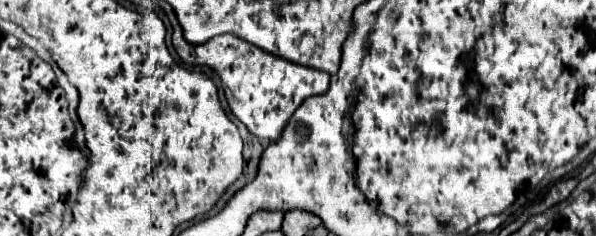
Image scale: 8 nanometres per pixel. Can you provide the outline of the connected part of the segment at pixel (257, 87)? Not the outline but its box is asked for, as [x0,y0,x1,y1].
[172,26,330,142]

